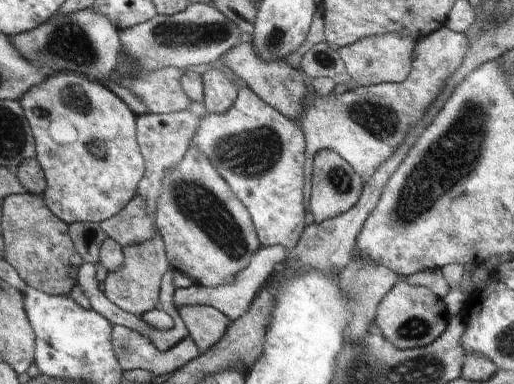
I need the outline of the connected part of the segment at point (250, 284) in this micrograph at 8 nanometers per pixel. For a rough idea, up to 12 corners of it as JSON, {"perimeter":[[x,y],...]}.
{"perimeter":[[281,246],[255,251],[229,285],[180,284],[175,309],[210,306],[231,322],[287,260]]}

